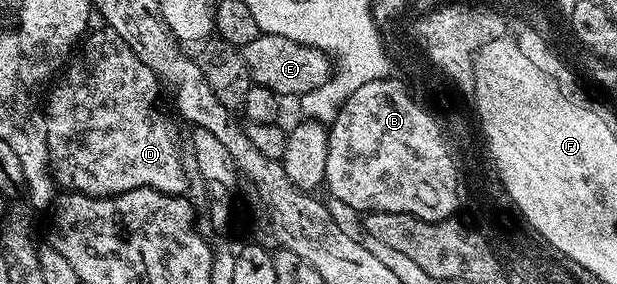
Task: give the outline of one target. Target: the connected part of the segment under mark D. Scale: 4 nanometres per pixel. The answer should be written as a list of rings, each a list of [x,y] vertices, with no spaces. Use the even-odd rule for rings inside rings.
[[[100,30],[93,36],[90,34],[80,44],[71,62],[48,88],[49,100],[44,100],[43,110],[51,174],[62,188],[94,197],[116,195],[119,191],[130,191],[136,187],[150,187],[168,195],[181,195],[187,187],[185,168],[181,165],[177,143],[169,132],[169,123],[157,108],[157,95],[153,92],[154,73],[143,65],[143,61],[139,61],[139,57],[135,57],[119,33]]]

